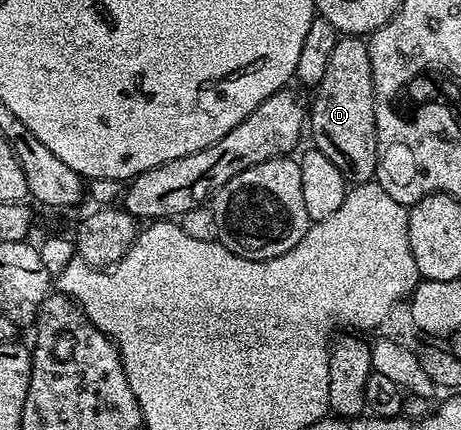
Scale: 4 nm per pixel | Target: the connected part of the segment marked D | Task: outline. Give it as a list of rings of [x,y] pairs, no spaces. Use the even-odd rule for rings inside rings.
[[[340,35],[337,46],[333,46],[333,54],[329,54],[329,62],[325,66],[325,78],[321,78],[316,92],[319,93],[316,94],[315,101],[310,101],[309,104],[309,132],[315,135],[314,147],[327,155],[333,166],[337,166],[344,178],[352,185],[374,181],[377,166],[377,126],[373,70],[369,62],[366,39]]]

